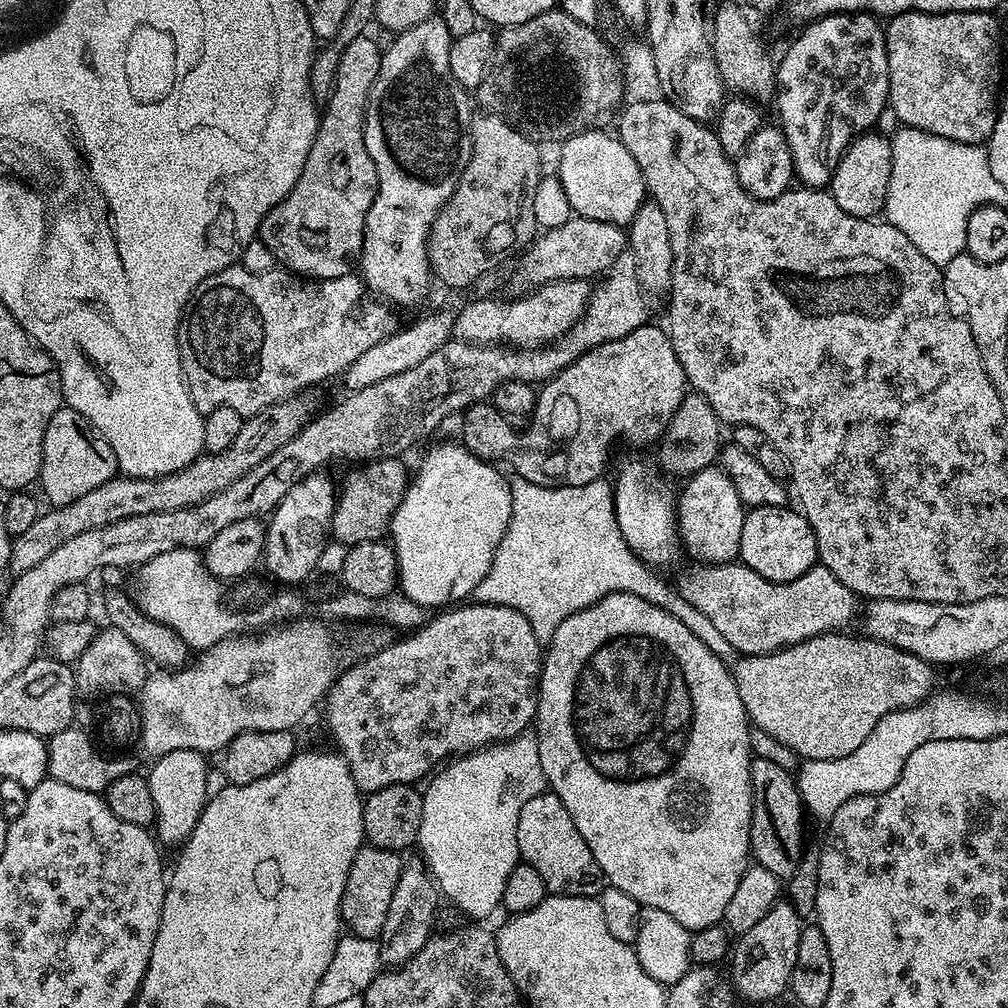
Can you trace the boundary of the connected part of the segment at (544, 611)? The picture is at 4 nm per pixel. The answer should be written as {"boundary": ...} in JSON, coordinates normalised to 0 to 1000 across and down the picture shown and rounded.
{"boundary":[[[515,474],[507,477],[508,482],[508,517],[504,519],[502,530],[496,535],[496,540],[492,543],[492,549],[488,555],[486,565],[482,569],[482,573],[478,573],[478,577],[472,582],[470,591],[475,598],[493,599],[494,601],[506,601],[510,605],[514,605],[514,609],[518,609],[518,613],[522,613],[522,617],[526,617],[526,621],[530,621],[530,629],[537,637],[543,637],[548,634],[550,625],[554,625],[554,621],[558,621],[558,617],[562,617],[562,613],[565,613],[565,609],[573,609],[573,605],[581,605],[585,601],[589,601],[589,597],[593,597],[597,593],[601,593],[607,587],[620,587],[621,589],[629,589],[633,593],[637,593],[641,597],[645,597],[649,601],[653,601],[657,605],[661,605],[661,609],[665,609],[669,613],[673,613],[673,617],[677,617],[677,621],[681,621],[681,625],[685,625],[685,629],[688,629],[695,637],[700,637],[700,641],[704,644],[712,654],[719,657],[726,657],[731,654],[732,648],[728,645],[728,641],[724,641],[724,637],[720,637],[720,633],[711,623],[708,617],[704,617],[704,613],[700,613],[700,609],[696,609],[696,605],[691,605],[688,601],[685,601],[685,597],[681,597],[681,593],[677,593],[677,589],[671,586],[670,582],[658,579],[654,575],[652,568],[648,566],[644,561],[638,556],[632,554],[625,546],[625,542],[619,534],[617,528],[613,526],[613,514],[609,506],[609,498],[607,490],[609,487],[606,479],[602,480],[602,475],[596,474],[585,478],[581,482],[562,482],[561,484],[543,484],[542,482],[534,482],[530,478],[524,478]]]}

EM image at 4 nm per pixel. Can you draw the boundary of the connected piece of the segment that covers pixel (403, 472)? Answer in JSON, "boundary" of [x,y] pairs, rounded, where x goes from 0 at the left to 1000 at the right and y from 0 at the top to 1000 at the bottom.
{"boundary":[[[397,454],[367,456],[358,459],[335,484],[333,505],[329,511],[327,532],[344,542],[357,537],[380,537],[389,519],[389,509],[396,502],[407,479],[407,464]]]}

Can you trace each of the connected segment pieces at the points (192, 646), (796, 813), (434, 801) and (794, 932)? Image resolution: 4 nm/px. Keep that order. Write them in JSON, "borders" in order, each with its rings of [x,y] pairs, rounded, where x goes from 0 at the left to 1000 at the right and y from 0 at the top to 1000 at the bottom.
{"borders":[[[[178,544],[169,546],[166,552],[155,552],[150,560],[144,560],[141,563],[143,567],[143,597],[141,604],[149,614],[157,615],[161,621],[174,624],[176,629],[183,632],[186,642],[192,647],[205,646],[214,640],[218,635],[224,635],[227,631],[238,628],[262,625],[272,620],[285,618],[299,612],[303,607],[302,597],[296,591],[291,591],[291,586],[278,585],[274,590],[269,590],[261,598],[250,604],[238,606],[230,602],[224,595],[220,596],[220,587],[217,576],[208,573],[206,563],[201,560],[200,552],[193,544]]],[[[750,750],[744,764],[746,773],[746,818],[744,819],[745,848],[749,856],[764,867],[782,874],[800,844],[798,810],[800,801],[790,779],[790,770],[762,752]]],[[[517,728],[457,749],[443,760],[438,761],[424,778],[425,783],[422,781],[419,786],[421,799],[415,834],[418,845],[416,848],[441,894],[445,893],[464,909],[484,909],[491,901],[497,900],[502,871],[506,871],[506,863],[517,856],[514,843],[514,808],[518,808],[518,800],[522,800],[526,792],[542,782],[531,729]]],[[[771,895],[758,911],[753,912],[752,917],[740,923],[738,928],[733,930],[728,943],[725,945],[726,976],[730,984],[738,992],[750,996],[753,992],[770,992],[774,987],[781,985],[784,980],[788,954],[792,950],[792,931],[796,920],[795,906],[784,895]]]]}

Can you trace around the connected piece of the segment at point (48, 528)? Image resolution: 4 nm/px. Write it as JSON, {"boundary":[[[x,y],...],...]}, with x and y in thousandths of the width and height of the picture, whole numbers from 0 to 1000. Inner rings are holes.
{"boundary":[[[295,391],[285,397],[277,397],[260,407],[255,413],[243,416],[240,427],[232,438],[220,448],[199,450],[191,456],[190,461],[176,467],[173,472],[125,472],[116,470],[110,476],[101,478],[89,490],[81,490],[81,494],[73,494],[73,498],[41,507],[36,517],[31,520],[26,530],[18,530],[12,538],[12,553],[8,559],[13,568],[19,569],[30,565],[30,562],[38,562],[46,550],[54,550],[62,538],[69,538],[77,530],[85,530],[85,526],[93,526],[101,522],[109,522],[113,518],[121,518],[125,514],[133,514],[141,510],[169,508],[191,504],[204,494],[215,492],[224,486],[230,478],[236,478],[240,470],[248,470],[256,458],[264,458],[272,446],[284,442],[308,416],[306,401],[301,392]]]}

